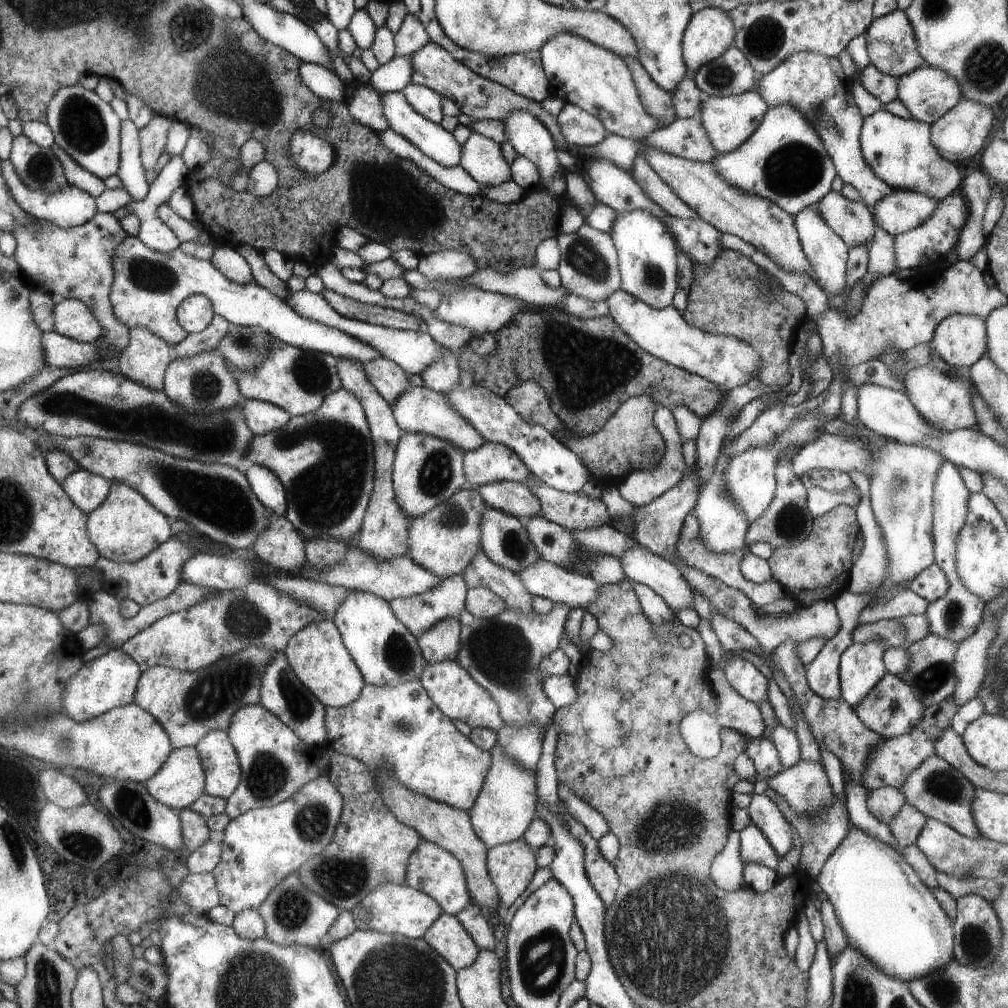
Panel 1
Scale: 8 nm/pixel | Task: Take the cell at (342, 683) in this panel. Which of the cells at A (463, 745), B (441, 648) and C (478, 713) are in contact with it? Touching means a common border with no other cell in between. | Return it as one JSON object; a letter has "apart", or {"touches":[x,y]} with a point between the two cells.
{"A":{"touches":[349,702]},"B":"apart","C":"apart"}

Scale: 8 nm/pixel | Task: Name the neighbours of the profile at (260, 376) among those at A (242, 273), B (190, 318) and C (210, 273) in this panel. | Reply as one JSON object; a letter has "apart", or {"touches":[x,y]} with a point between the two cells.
{"A":"apart","B":"apart","C":{"touches":[304,348]}}

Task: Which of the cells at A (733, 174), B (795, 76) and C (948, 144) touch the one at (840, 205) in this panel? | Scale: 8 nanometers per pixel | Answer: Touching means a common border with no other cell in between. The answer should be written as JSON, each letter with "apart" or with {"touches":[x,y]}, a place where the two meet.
{"A":{"touches":[822,197]},"B":{"touches":[865,205]},"C":"apart"}

